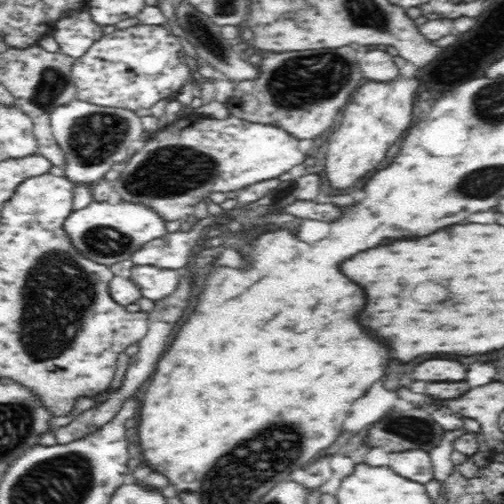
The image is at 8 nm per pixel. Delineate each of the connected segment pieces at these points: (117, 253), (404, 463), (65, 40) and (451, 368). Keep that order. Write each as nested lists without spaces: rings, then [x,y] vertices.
[[[92,202],[85,208],[72,211],[71,214],[72,216],[68,216],[65,220],[66,224],[63,227],[71,236],[75,247],[82,256],[107,267],[130,259],[131,253],[136,252],[144,244],[162,239],[168,234],[163,217],[146,204]]]
[[[408,450],[398,454],[388,454],[390,468],[400,476],[426,484],[434,479],[432,461],[422,450]]]
[[[88,6],[64,15],[52,33],[59,50],[73,60],[80,58],[103,35],[102,27],[89,18]]]
[[[426,360],[418,364],[412,372],[414,380],[424,382],[460,382],[466,380],[466,368],[456,360]]]

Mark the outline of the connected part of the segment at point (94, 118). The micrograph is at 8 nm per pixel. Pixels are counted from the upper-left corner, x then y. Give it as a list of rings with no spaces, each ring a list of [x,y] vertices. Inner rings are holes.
[[[72,100],[56,108],[49,116],[49,130],[66,155],[65,167],[61,173],[75,184],[95,182],[103,178],[116,164],[124,162],[128,146],[138,140],[143,127],[135,112],[120,108],[96,107],[83,100]]]

